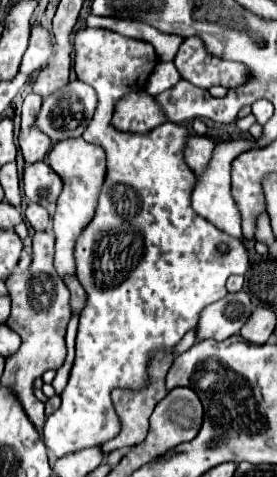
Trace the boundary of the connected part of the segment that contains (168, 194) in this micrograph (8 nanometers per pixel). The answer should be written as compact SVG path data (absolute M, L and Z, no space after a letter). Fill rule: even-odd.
M81 27L75 33L75 73L81 81L89 83L97 91L99 103L89 127L83 133L83 137L91 143L87 143L83 137L65 139L61 143L55 143L47 157L51 169L63 181L63 191L57 199L57 211L53 217L53 229L57 239L55 269L61 277L65 277L65 275L73 275L77 265L77 277L83 289L87 291L87 303L79 319L75 363L71 369L71 377L61 393L61 407L47 417L47 423L43 427L45 445L51 451L51 455L57 459L67 453L81 451L85 447L101 447L101 443L107 443L109 439L117 437L121 431L121 421L109 399L111 389L121 387L131 391L143 391L151 383L149 379L151 357L159 351L163 351L165 355L175 355L175 345L181 341L181 337L189 329L197 327L201 309L227 295L225 291L227 277L243 275L249 267L247 249L243 247L241 239L223 233L221 229L217 229L213 223L205 221L191 209L191 189L195 185L195 175L183 161L183 147L189 131L183 125L166 122L147 133L127 133L127 131L119 131L111 123L115 103L129 91L143 89L157 61L159 57L151 43L129 39L115 31L95 29L95 27ZM217 243L229 243L229 255L215 253Z

